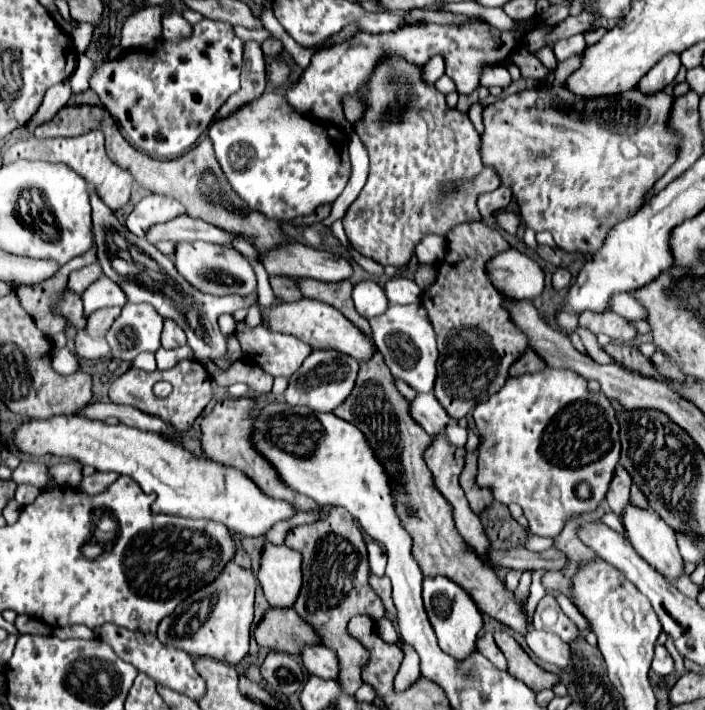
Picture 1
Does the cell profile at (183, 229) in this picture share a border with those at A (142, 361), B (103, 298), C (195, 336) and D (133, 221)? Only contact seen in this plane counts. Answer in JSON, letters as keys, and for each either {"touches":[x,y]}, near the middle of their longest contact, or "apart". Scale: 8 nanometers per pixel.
{"A":"apart","B":"apart","C":{"touches":[148,241]},"D":{"touches":[163,222]}}

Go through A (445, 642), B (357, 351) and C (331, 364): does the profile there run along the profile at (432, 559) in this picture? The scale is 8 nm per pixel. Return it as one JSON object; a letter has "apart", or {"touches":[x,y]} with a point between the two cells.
{"A":{"touches":[462,588]},"B":{"touches":[368,359]},"C":{"touches":[351,390]}}

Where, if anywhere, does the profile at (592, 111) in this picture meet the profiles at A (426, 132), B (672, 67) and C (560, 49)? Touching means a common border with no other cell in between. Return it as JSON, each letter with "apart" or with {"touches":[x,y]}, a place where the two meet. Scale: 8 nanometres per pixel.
{"A":{"touches":[487,164]},"B":{"touches":[647,93]},"C":{"touches":[569,57]}}

